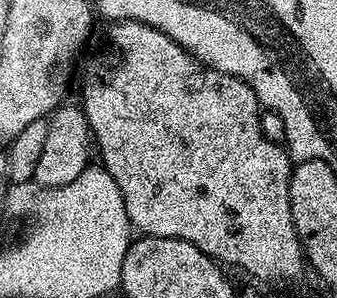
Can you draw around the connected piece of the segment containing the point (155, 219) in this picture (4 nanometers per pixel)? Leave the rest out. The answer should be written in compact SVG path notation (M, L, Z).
M118 21L110 24L109 41L117 48L117 62L108 69L105 65L93 65L85 73L85 101L83 108L89 124L95 149L101 152L100 164L109 172L111 179L119 187L123 195L123 203L127 207L129 224L138 234L146 237L166 237L167 239L183 239L199 247L207 256L213 258L222 266L238 265L245 273L258 277L261 281L293 281L304 269L307 269L305 250L297 238L297 229L291 219L291 175L294 162L288 152L278 142L269 141L263 135L261 126L262 108L257 101L255 91L247 87L243 79L235 75L227 75L223 71L215 71L207 67L199 59L195 59L175 39L163 35L145 23L138 21Z

